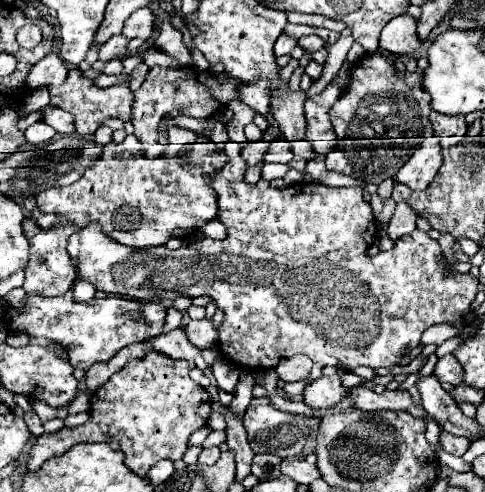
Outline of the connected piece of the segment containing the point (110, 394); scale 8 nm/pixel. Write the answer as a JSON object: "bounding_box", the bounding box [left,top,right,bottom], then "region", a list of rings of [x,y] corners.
{"bounding_box":[27,352,211,476],"region":[[[157,352],[127,362],[115,372],[107,384],[91,394],[89,420],[77,428],[61,428],[59,432],[45,432],[37,438],[29,452],[27,470],[39,470],[45,460],[67,452],[79,442],[111,442],[117,440],[125,452],[125,464],[145,476],[149,468],[163,460],[179,460],[187,450],[189,436],[207,424],[211,414],[211,398],[205,388],[189,378],[193,362],[171,360]]]}

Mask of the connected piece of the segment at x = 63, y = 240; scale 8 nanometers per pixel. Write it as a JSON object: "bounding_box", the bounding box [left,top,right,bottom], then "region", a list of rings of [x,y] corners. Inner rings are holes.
{"bounding_box":[23,218,77,296],"region":[[[25,218],[25,238],[31,244],[31,256],[29,256],[25,284],[23,284],[25,292],[37,292],[43,296],[61,296],[71,288],[71,284],[77,276],[77,270],[71,264],[71,256],[67,254],[67,240],[73,232],[77,232],[77,228],[73,224],[69,224],[65,228],[41,230],[33,224],[31,218]]]}

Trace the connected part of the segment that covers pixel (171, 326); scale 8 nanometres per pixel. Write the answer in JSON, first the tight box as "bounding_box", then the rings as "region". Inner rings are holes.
{"bounding_box":[161,306,183,334],"region":[[[167,306],[167,316],[165,316],[165,324],[163,324],[161,332],[167,334],[167,332],[179,328],[181,326],[181,318],[183,318],[183,314],[179,310],[175,310],[173,306]]]}

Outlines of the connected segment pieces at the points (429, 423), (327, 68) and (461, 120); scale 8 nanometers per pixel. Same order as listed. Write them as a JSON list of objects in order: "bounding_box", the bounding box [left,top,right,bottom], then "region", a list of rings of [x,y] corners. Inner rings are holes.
[{"bounding_box":[424,419,442,454],"region":[[[425,419],[424,422],[426,425],[426,432],[425,432],[426,439],[428,440],[428,442],[432,446],[434,452],[436,454],[438,454],[440,451],[439,434],[442,429],[435,420]]]},{"bounding_box":[306,35,354,99],"region":[[[351,35],[341,36],[328,48],[328,58],[324,64],[322,74],[306,92],[306,99],[323,91],[334,76],[337,75],[337,72],[345,62],[349,49],[353,43],[354,39]]]},{"bounding_box":[429,112,467,136],"region":[[[431,112],[429,120],[433,124],[435,136],[463,136],[467,132],[465,116],[443,116],[439,112]]]}]

